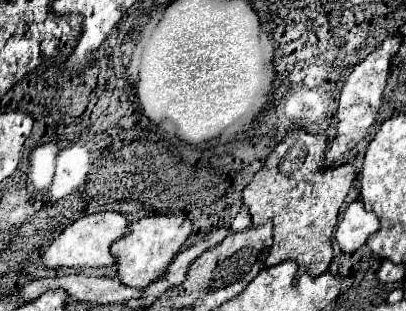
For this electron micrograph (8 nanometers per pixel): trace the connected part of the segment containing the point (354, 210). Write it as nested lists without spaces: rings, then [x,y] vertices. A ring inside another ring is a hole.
[[[353,201],[345,213],[341,223],[335,229],[335,239],[345,253],[355,253],[365,245],[367,237],[379,229],[379,219],[363,209],[361,201]]]

